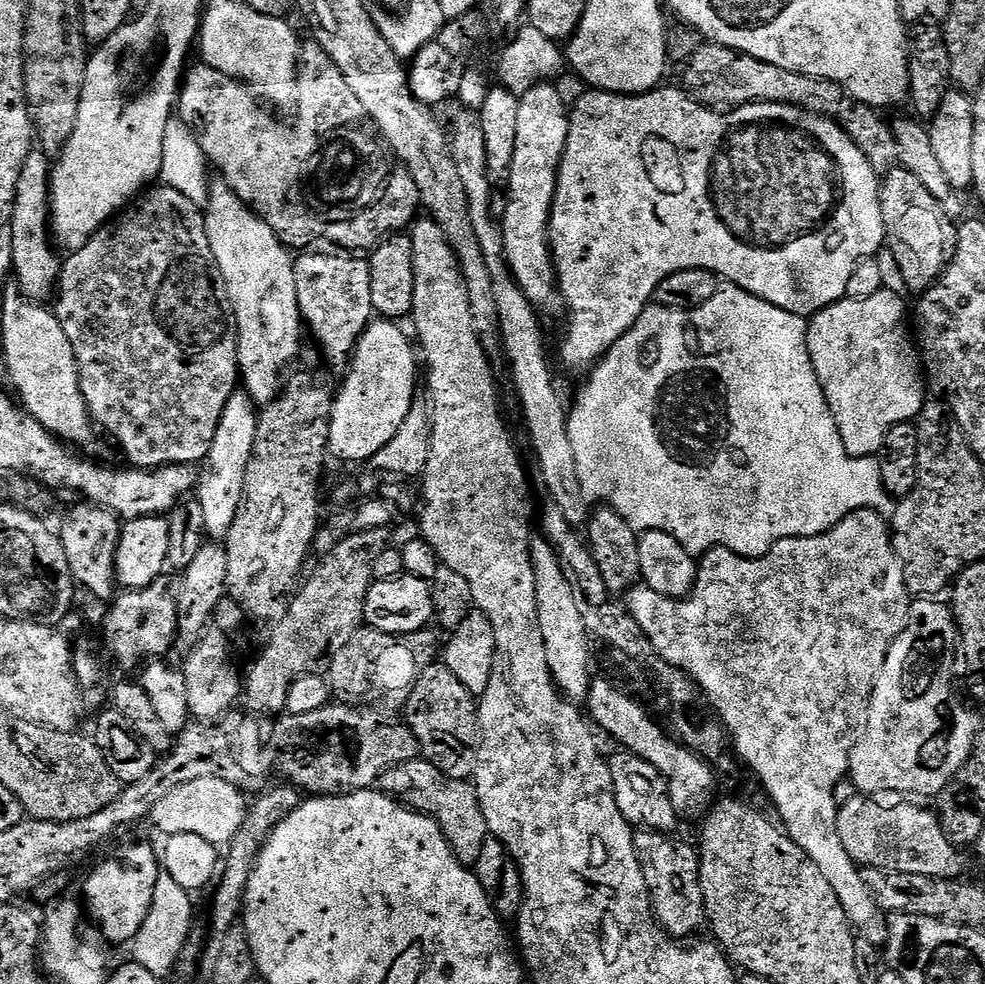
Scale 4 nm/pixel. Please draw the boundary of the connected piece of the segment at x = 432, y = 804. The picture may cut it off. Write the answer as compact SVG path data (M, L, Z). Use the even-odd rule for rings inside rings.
M417 758L385 770L380 775L378 788L384 795L400 801L413 812L437 820L456 857L463 864L476 865L478 854L482 854L482 845L489 840L490 833L486 826L486 814L482 814L482 806L478 802L478 794L469 781L450 778L429 760Z

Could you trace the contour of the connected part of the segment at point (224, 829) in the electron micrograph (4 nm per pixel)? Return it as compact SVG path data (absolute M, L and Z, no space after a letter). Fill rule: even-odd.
M198 778L198 782L186 782L186 786L170 790L170 794L152 808L150 821L165 837L198 834L198 838L206 838L206 842L227 846L234 834L238 834L238 826L242 826L248 806L245 793L230 782L222 782L222 778Z

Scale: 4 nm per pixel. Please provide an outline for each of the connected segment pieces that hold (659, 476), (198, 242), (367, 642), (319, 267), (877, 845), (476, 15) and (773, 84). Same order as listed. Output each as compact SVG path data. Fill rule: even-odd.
M735 286L721 287L720 291L714 294L714 298L710 298L710 302L706 302L700 308L692 308L688 312L674 310L673 308L663 308L661 304L653 303L645 308L644 313L638 318L638 322L634 322L632 329L626 334L622 334L622 338L618 338L615 346L598 361L595 368L587 373L586 379L588 381L581 386L580 393L576 396L576 405L571 405L568 413L570 446L574 446L574 462L578 466L578 482L582 482L582 494L589 505L610 506L613 512L622 514L622 518L626 518L626 522L630 522L630 526L636 529L637 533L665 532L670 534L674 538L678 538L678 542L682 542L684 549L691 552L697 558L703 556L711 548L734 550L734 554L739 556L765 556L774 545L786 538L817 536L823 532L828 532L835 524L845 520L852 512L857 512L865 507L868 507L871 512L881 511L882 506L878 504L880 496L882 497L879 459L871 456L852 456L846 450L846 446L842 442L842 434L838 434L838 426L834 422L834 418L830 414L830 406L822 394L822 386L818 382L818 374L814 374L814 366L810 358L810 350L808 349L808 320L798 314L790 314L786 310L782 310L778 306L774 306L754 294L750 294L746 290Z
M167 186L159 187L145 191L135 203L119 213L118 219L111 227L101 228L88 239L86 246L82 246L79 252L69 255L68 260L63 261L58 281L58 295L54 300L56 317L66 338L70 338L70 346L74 350L80 375L80 389L88 413L99 427L101 424L116 439L117 446L124 451L124 456L128 459L127 463L131 467L145 470L165 468L167 464L196 466L199 465L199 460L200 463L207 461L208 452L214 442L214 434L218 434L218 424L226 402L230 402L230 398L238 391L240 380L240 363L236 357L236 321L232 314L232 304L226 294L226 282L218 270L218 262L214 262L210 238L206 238L205 213L201 205L190 202L186 194Z
M365 626L357 630L354 638L350 638L338 654L334 654L332 665L326 669L326 679L331 695L337 701L400 710L407 704L416 678L433 664L437 656L436 636L432 630L395 636Z
M306 252L295 257L292 269L296 275L301 321L307 331L308 328L312 331L325 362L332 368L347 369L357 342L374 320L368 260L356 254L327 256L321 252Z
M858 794L838 808L838 838L846 846L846 854L861 866L878 866L886 870L902 870L902 874L926 874L938 878L960 878L964 873L964 856L948 839L940 817L923 808L923 803L892 804L883 808L879 799Z
M473 10L458 19L447 21L439 34L413 57L408 81L412 93L424 104L439 106L450 96L459 95L462 78L469 69L468 60L476 40L482 39L488 22L480 10Z
M701 43L700 49L683 65L684 84L689 96L700 104L709 106L739 106L754 104L758 100L771 100L781 104L797 104L800 108L808 108L828 116L839 124L840 129L852 139L866 154L870 166L883 174L897 167L900 160L900 147L891 123L883 120L881 113L853 96L840 84L830 82L826 78L805 76L794 70L782 70L782 66L774 66L770 62L762 62L745 52L736 52L721 44Z

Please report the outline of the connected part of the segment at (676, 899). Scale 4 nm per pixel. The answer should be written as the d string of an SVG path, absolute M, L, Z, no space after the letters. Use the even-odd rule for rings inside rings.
M640 830L635 833L636 853L646 878L648 897L652 899L652 915L656 923L673 938L692 936L706 924L704 899L700 885L700 854L684 840L675 840L667 832Z

